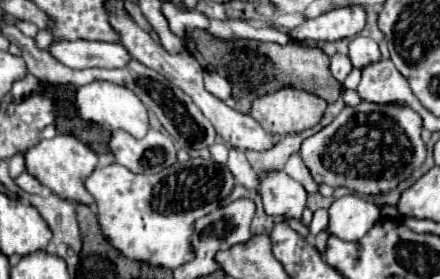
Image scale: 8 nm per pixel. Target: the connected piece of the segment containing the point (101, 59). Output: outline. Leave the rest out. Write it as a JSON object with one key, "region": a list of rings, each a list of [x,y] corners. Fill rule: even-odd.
{"region":[[[56,39],[48,47],[50,55],[56,57],[70,69],[88,69],[88,67],[122,67],[130,61],[130,55],[120,43],[106,41],[86,41],[86,39]]]}

